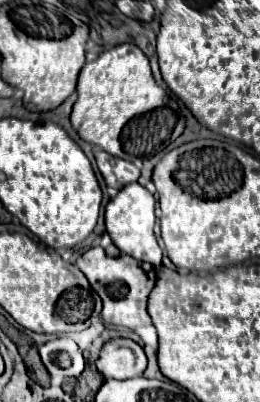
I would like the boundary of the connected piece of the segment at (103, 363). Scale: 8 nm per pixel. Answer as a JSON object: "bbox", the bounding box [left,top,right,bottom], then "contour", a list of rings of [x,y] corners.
{"bbox":[96,339,148,379],"contour":[[[110,339],[96,361],[98,371],[106,379],[130,379],[146,371],[148,359],[144,349],[132,339]]]}

